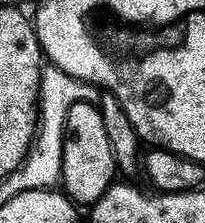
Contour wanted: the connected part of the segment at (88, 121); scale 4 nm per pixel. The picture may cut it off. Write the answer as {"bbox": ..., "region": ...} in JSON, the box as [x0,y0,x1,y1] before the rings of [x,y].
{"bbox":[60,100,117,206],"region":[[[87,100],[74,102],[66,114],[64,145],[62,146],[62,170],[60,184],[69,200],[80,206],[91,206],[113,184],[117,175],[116,159],[106,138],[106,125],[102,122],[99,107]]]}

